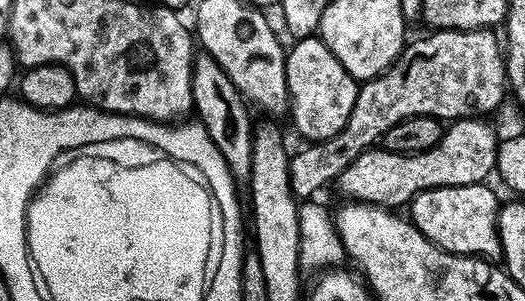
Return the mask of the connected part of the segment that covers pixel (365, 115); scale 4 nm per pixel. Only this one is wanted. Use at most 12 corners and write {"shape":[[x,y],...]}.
{"shape":[[493,30],[411,38],[348,125],[290,156],[306,201],[392,125],[486,117],[508,95]]}

